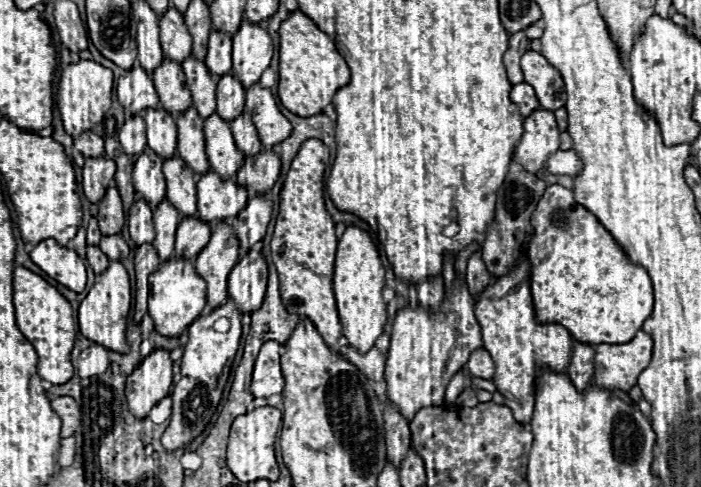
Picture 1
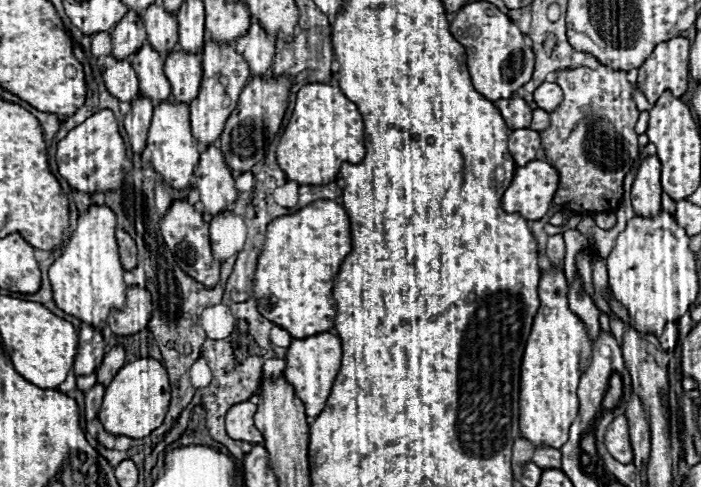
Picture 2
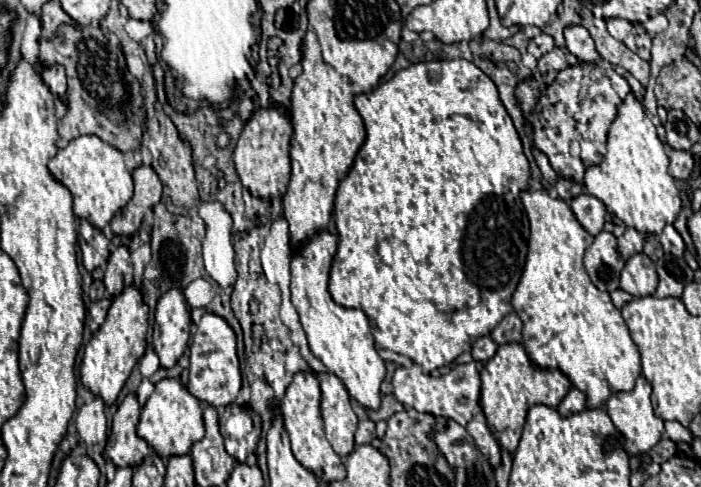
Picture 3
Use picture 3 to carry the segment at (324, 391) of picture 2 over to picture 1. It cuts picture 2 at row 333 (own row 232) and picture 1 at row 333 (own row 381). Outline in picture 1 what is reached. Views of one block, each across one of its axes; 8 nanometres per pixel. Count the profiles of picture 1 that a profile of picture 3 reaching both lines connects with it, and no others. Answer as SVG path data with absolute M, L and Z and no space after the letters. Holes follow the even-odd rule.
M346 228L344 236L340 238L334 262L332 288L336 294L342 336L348 340L350 348L354 348L358 354L366 354L370 348L374 348L378 336L382 336L386 324L386 304L382 300L384 268L376 242L366 230Z

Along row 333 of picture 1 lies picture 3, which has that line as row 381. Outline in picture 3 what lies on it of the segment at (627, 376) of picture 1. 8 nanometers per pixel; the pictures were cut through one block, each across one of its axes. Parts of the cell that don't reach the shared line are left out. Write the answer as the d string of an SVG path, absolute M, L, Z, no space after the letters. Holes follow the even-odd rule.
M640 376L638 384L634 386L634 390L630 390L630 392L618 392L618 394L610 396L610 400L606 402L606 414L612 418L614 426L624 436L624 440L626 440L624 442L624 450L626 450L628 456L648 456L648 452L662 440L664 422L658 420L654 416L654 412L652 412L650 392L652 392L650 386Z

